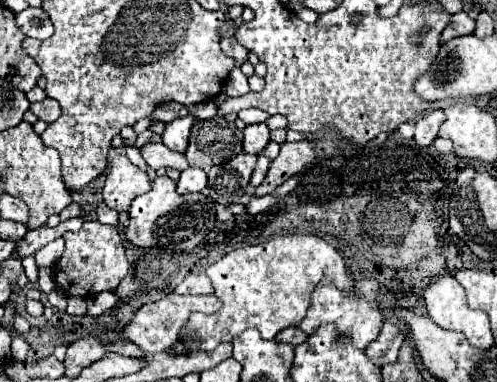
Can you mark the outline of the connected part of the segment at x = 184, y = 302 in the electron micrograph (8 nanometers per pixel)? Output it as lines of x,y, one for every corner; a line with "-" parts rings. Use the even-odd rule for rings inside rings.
168,294
158,302
152,304
144,304
134,318
126,324
124,328
124,338
138,344
144,352
156,354
166,350
170,344
174,344
180,336
180,330
184,328
184,324
188,322
192,312
206,312
212,314
220,308
220,300
216,296
178,296
178,294

